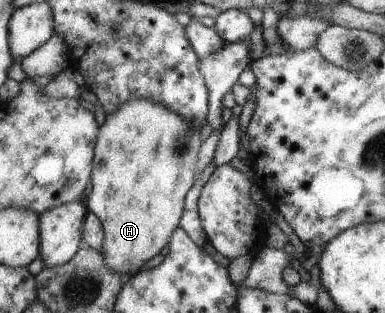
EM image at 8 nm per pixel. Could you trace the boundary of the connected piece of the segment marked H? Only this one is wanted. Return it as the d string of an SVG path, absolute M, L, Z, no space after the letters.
M130 99L113 115L106 116L104 125L101 128L101 134L97 140L93 187L86 203L89 205L90 212L93 212L104 225L105 240L102 243L100 252L103 253L105 265L122 274L124 278L137 275L142 270L142 266L150 258L154 258L170 242L170 236L173 236L173 232L180 226L181 216L184 214L185 196L188 194L190 187L193 186L198 150L200 150L200 145L203 143L200 132L201 129L196 129L193 126L193 121L186 120L183 116L166 108L162 103L150 99Z

